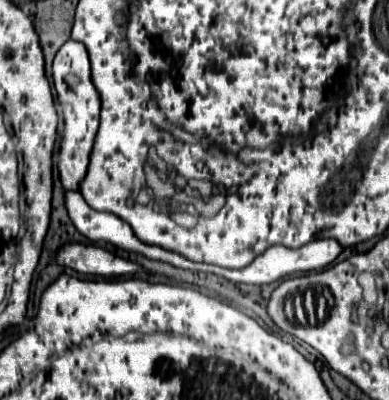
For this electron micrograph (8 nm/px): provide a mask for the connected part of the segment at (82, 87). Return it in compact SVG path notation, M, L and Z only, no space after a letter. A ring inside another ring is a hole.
M70 39L62 45L52 65L52 79L54 79L54 89L56 89L62 115L64 115L64 137L62 137L60 157L58 157L58 171L60 171L64 189L78 191L80 181L86 177L86 171L88 171L90 151L94 147L94 139L96 139L98 123L100 123L100 95L92 83L90 59L82 43Z

